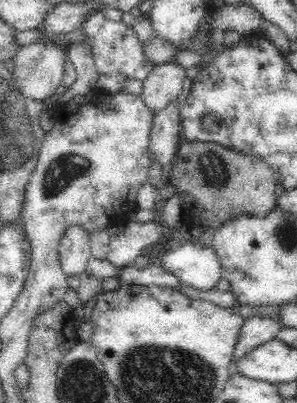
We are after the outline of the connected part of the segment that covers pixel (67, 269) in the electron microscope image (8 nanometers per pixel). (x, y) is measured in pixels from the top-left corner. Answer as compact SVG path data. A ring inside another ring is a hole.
M82 225L66 227L58 245L61 269L66 276L84 272L86 262L91 256L90 237Z

